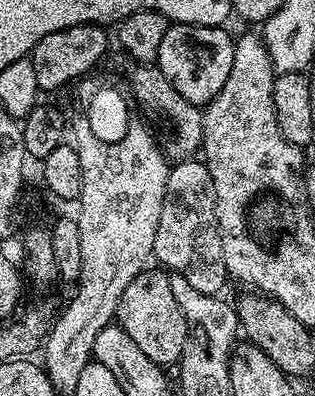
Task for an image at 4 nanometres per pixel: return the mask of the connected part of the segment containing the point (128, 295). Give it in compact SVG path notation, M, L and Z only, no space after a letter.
M161 269L149 270L141 270L135 281L123 289L115 319L127 337L131 337L131 341L151 357L151 361L162 365L176 364L189 343L189 326L183 317L183 309L179 309L179 301L175 301L175 293L171 293L169 275Z

